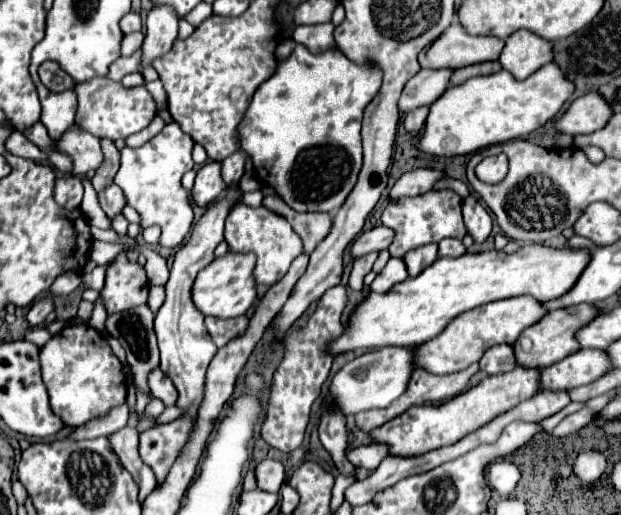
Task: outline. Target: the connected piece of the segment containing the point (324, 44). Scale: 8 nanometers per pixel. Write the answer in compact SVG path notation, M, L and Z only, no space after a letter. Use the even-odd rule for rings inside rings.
M322 23L322 25L298 25L294 31L294 41L304 43L310 51L320 51L334 47L334 25Z

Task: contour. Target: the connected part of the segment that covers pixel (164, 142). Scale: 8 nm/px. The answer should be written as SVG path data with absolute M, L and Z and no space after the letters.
M170 121L156 137L144 143L138 149L122 149L122 165L114 177L114 183L124 191L128 205L132 205L142 221L140 227L146 229L150 225L160 225L162 235L160 243L164 247L176 247L192 227L192 205L188 201L188 193L182 187L180 179L186 171L194 169L192 161L192 145L194 141L186 135L178 123Z

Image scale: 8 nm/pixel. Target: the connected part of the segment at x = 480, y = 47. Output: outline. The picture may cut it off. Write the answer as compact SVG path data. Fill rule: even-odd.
M456 21L434 41L434 45L428 45L418 55L418 61L426 69L460 69L482 61L496 61L502 53L504 43L504 39L470 35L462 27L462 23Z

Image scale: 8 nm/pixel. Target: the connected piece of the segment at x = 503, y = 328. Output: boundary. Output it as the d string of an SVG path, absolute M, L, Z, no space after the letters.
M520 295L514 299L500 299L488 305L480 305L478 309L466 311L458 315L440 335L430 339L428 343L422 343L416 349L416 367L422 367L436 375L448 375L466 369L472 363L478 363L482 355L494 347L494 345L514 345L518 335L526 329L538 323L546 315L546 309L542 303L530 299L530 295Z

